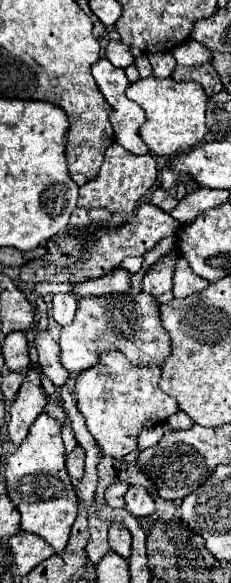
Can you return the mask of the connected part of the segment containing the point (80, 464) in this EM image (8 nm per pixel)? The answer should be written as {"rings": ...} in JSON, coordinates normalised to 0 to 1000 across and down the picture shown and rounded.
{"rings":[[[329,763],[320,774],[286,784],[286,808],[320,822],[355,818],[355,811],[364,811],[364,770],[346,763]]]}

